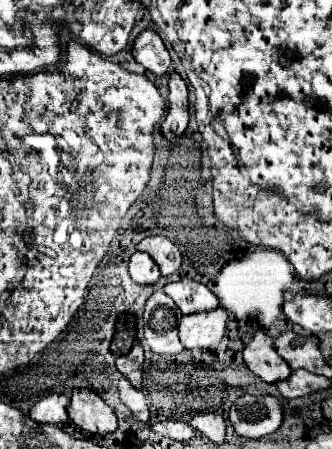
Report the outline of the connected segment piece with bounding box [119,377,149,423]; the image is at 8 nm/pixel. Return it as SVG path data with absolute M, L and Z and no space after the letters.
M125 377L119 379L119 395L121 395L121 401L131 409L137 421L143 421L143 423L149 421L149 405L145 395L139 389L135 389Z

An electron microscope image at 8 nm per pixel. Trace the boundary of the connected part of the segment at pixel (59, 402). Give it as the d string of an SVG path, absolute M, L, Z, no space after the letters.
M51 393L43 399L39 399L31 409L29 409L29 417L37 423L67 423L67 405L69 405L69 397L59 395L59 393Z

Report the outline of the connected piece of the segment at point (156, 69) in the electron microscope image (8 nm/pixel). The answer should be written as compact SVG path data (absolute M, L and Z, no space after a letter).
M145 29L133 45L133 57L137 63L141 63L147 71L155 75L165 75L171 67L169 51L165 49L161 37L153 29Z

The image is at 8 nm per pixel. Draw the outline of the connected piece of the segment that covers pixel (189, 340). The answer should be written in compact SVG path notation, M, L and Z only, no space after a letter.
M223 307L183 315L179 321L179 339L185 349L211 349L227 331L227 311Z

